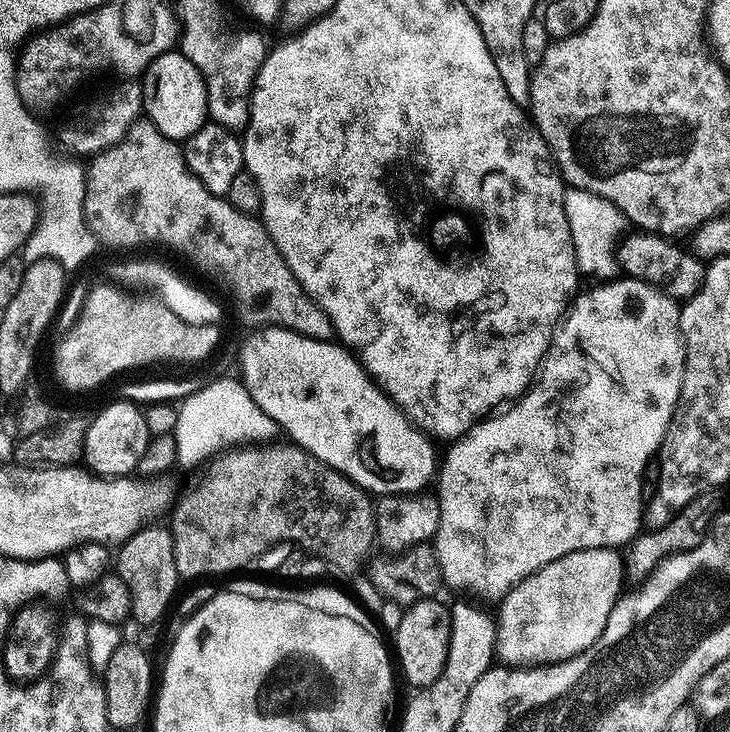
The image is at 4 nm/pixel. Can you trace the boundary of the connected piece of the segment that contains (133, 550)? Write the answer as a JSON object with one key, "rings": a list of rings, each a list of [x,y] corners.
{"rings":[[[142,526],[129,540],[123,541],[119,545],[118,551],[114,556],[114,572],[115,575],[122,578],[122,582],[126,582],[126,590],[130,590],[130,602],[132,603],[133,621],[137,620],[140,624],[152,624],[155,620],[160,620],[164,616],[164,611],[168,608],[168,603],[173,603],[172,595],[176,592],[176,583],[181,583],[182,577],[178,574],[178,570],[174,566],[174,542],[172,541],[172,533],[167,527],[152,528],[153,526]]]}

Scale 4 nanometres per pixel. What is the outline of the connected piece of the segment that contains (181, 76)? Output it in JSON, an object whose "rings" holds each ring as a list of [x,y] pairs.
{"rings":[[[178,50],[164,52],[142,74],[144,94],[143,111],[166,138],[183,142],[197,132],[209,119],[208,95],[204,85],[204,75],[196,69],[194,62]]]}

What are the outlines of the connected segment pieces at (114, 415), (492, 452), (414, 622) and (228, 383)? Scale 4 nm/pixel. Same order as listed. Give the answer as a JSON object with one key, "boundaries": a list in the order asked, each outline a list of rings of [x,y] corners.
{"boundaries":[[[[121,398],[114,399],[113,404],[108,404],[97,416],[93,415],[89,422],[89,430],[86,432],[83,463],[89,472],[95,472],[97,476],[132,476],[139,469],[140,459],[150,439],[150,433],[146,426],[146,418],[139,403]]],[[[615,278],[597,283],[595,286],[597,288],[592,288],[589,292],[581,291],[571,301],[566,315],[552,334],[552,345],[548,348],[548,353],[544,355],[544,363],[541,364],[532,387],[511,407],[504,410],[509,412],[501,411],[499,414],[489,415],[468,431],[463,438],[449,443],[448,453],[445,456],[443,453],[439,461],[440,517],[434,537],[434,547],[436,561],[440,567],[440,579],[447,587],[449,584],[460,592],[469,592],[470,595],[477,596],[477,598],[472,597],[477,601],[499,602],[511,588],[518,586],[528,576],[533,576],[542,566],[566,554],[574,554],[578,550],[587,548],[619,549],[621,546],[631,544],[642,531],[646,507],[642,478],[646,470],[646,462],[659,453],[660,444],[670,426],[682,390],[684,341],[680,335],[681,305],[643,279]]],[[[440,598],[415,600],[405,607],[402,622],[394,631],[394,656],[398,661],[399,671],[400,668],[404,671],[404,676],[413,684],[413,689],[430,686],[442,674],[443,667],[446,666],[447,648],[450,646],[451,616],[449,605],[444,605]]],[[[224,376],[185,397],[177,407],[178,420],[175,423],[177,461],[182,465],[196,466],[204,460],[213,459],[222,453],[241,447],[264,444],[277,439],[279,424],[250,397],[243,381],[237,377]]]]}

